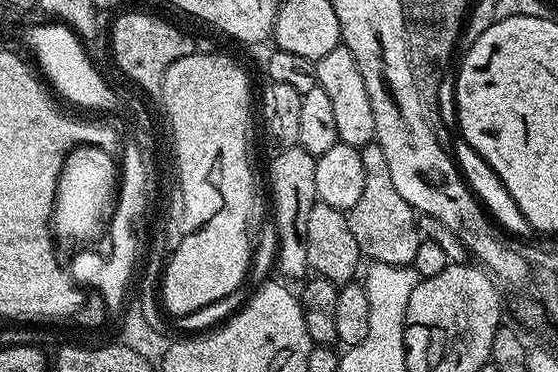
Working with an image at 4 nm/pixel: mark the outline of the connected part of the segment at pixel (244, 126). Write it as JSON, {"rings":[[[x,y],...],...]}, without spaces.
{"rings":[[[195,53],[188,57],[180,57],[180,61],[172,61],[172,65],[168,65],[168,73],[164,73],[164,88],[166,104],[168,105],[169,115],[174,115],[174,130],[176,132],[176,145],[178,147],[178,155],[182,155],[182,184],[184,185],[184,209],[186,210],[186,225],[187,230],[184,241],[182,242],[182,251],[178,251],[174,254],[174,263],[170,263],[168,268],[168,277],[166,278],[166,291],[160,295],[160,303],[167,312],[169,310],[174,317],[181,317],[192,313],[194,310],[200,309],[202,306],[208,305],[210,302],[220,301],[221,298],[228,297],[234,290],[243,286],[242,278],[246,275],[246,270],[250,267],[250,202],[254,199],[254,175],[250,172],[250,79],[246,76],[246,71],[237,63],[234,59],[229,59],[226,55],[201,55],[201,53]]]}

